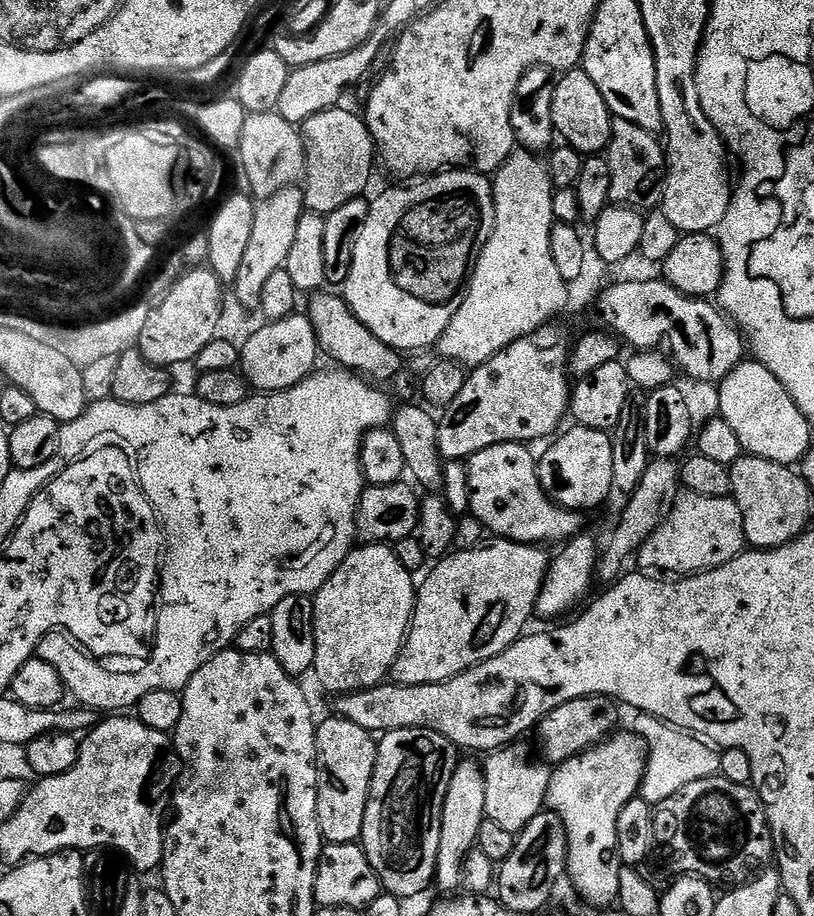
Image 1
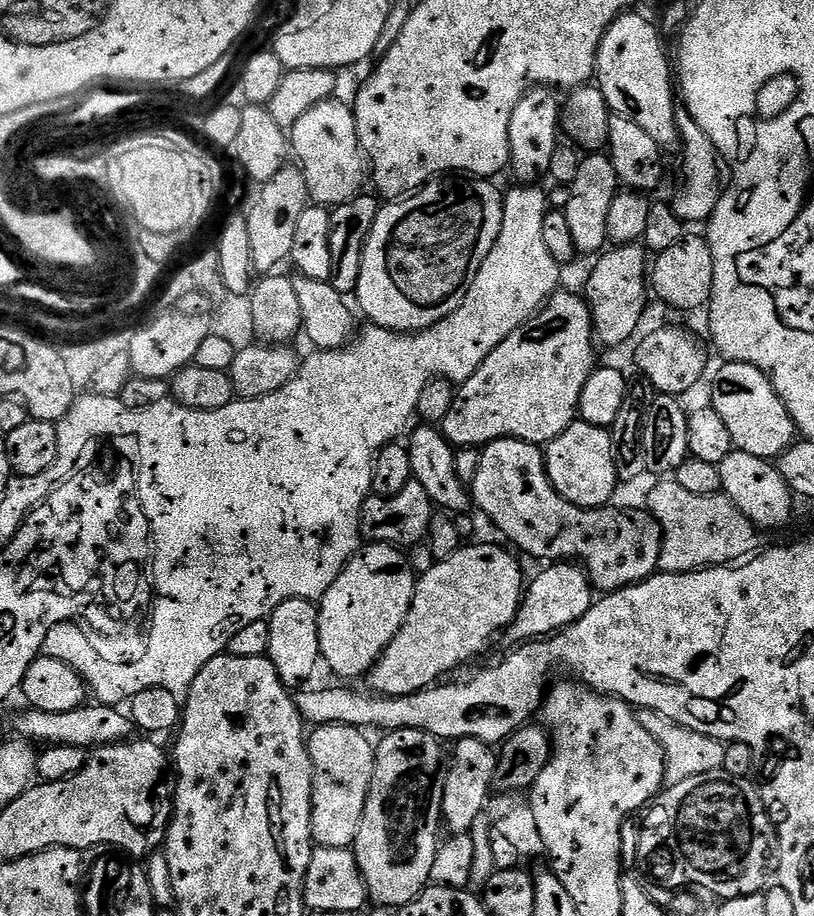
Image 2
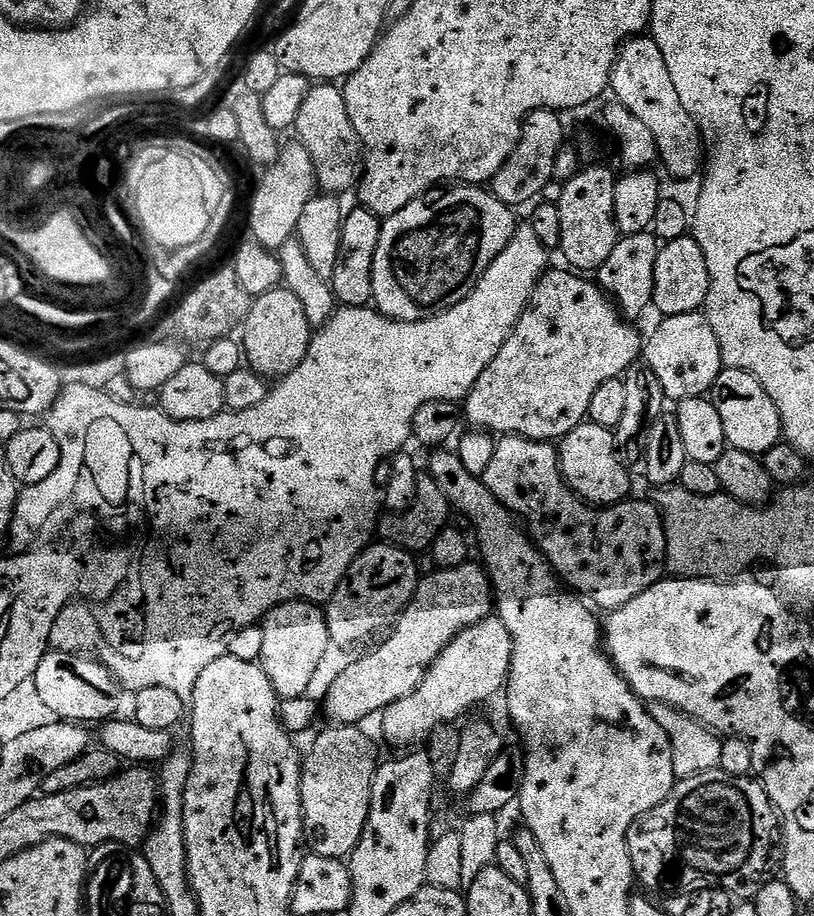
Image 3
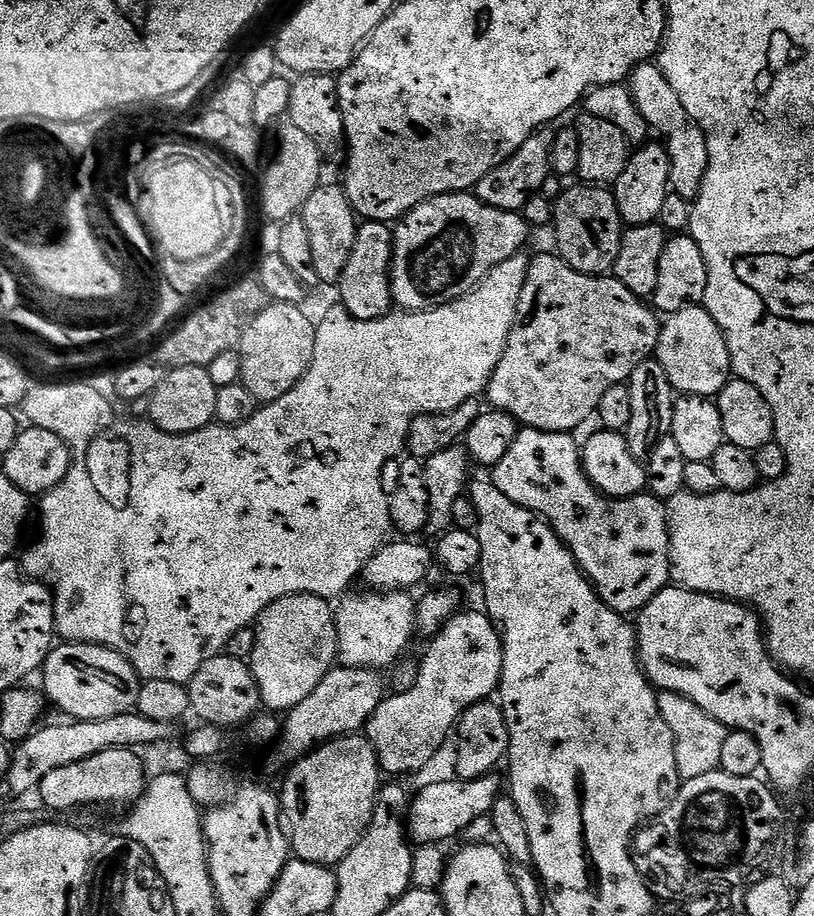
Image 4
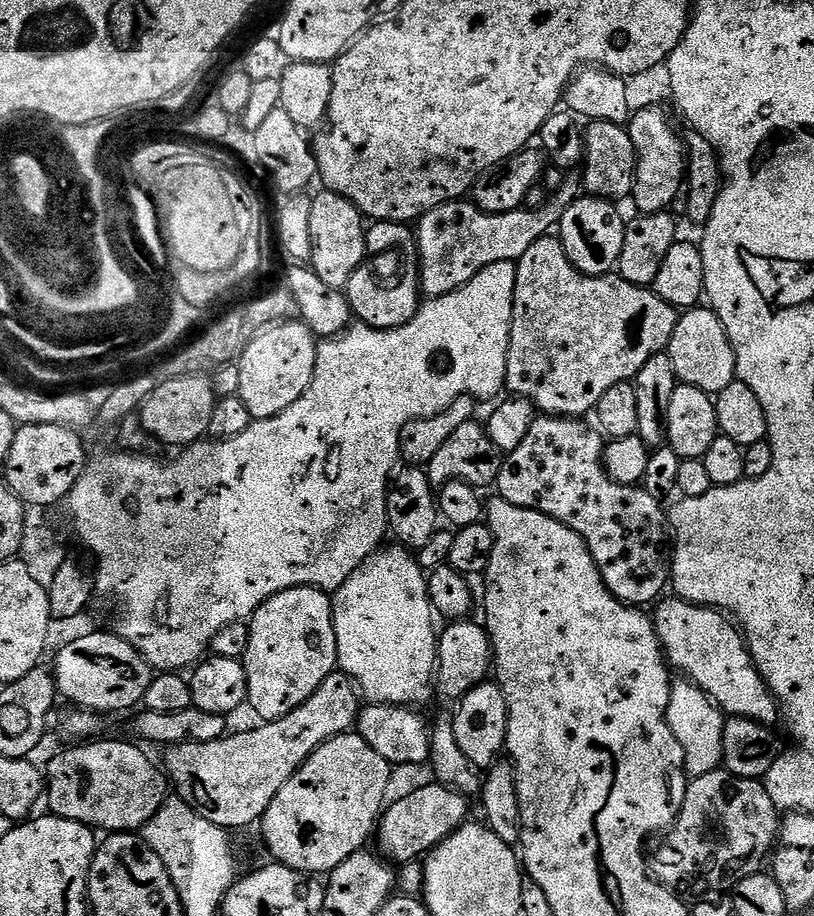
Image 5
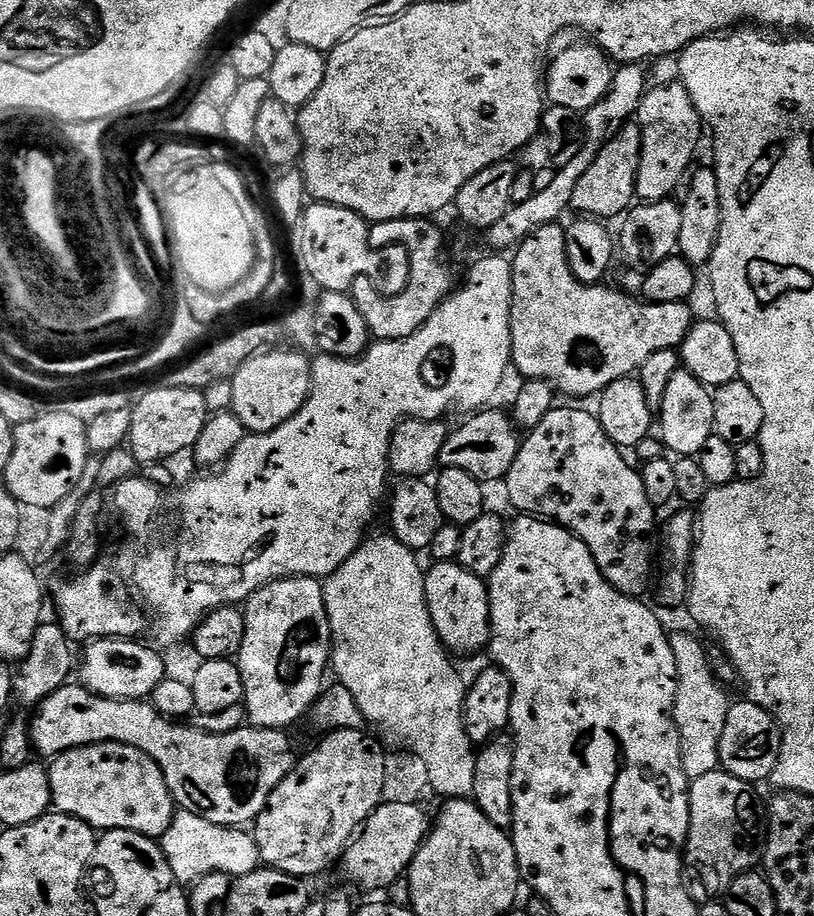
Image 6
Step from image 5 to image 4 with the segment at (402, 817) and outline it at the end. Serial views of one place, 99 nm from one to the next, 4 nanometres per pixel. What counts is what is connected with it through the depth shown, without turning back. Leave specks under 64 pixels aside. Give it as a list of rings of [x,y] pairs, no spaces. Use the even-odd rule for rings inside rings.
[[[489,774],[481,780],[436,780],[428,784],[420,793],[411,797],[406,817],[406,831],[417,845],[439,844],[452,840],[459,832],[464,832],[475,820],[489,815],[494,802],[502,795],[502,780],[499,775]]]

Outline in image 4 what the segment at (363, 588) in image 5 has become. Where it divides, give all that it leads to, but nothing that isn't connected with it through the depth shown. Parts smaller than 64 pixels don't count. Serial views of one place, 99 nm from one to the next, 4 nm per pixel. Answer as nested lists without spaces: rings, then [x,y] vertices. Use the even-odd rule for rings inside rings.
[[[405,591],[347,595],[336,608],[337,659],[345,668],[384,670],[392,665],[416,635],[416,602]]]

